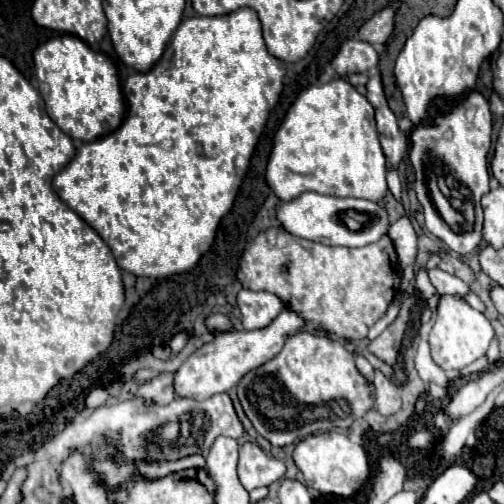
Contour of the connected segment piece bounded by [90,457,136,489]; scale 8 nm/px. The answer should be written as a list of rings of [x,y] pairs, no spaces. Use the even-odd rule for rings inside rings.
[[[90,457],[90,465],[100,473],[100,479],[112,489],[116,489],[122,481],[126,481],[136,471],[136,465],[132,465],[132,463],[116,465],[116,463],[112,463],[112,459],[98,461],[98,459]]]

